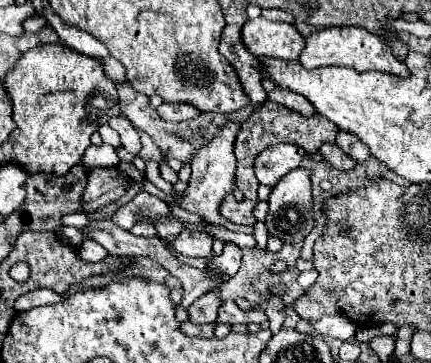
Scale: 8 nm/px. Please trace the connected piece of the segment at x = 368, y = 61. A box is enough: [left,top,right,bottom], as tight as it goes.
[299,27,409,77]

